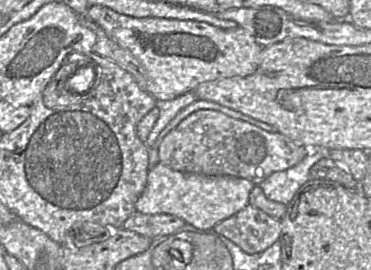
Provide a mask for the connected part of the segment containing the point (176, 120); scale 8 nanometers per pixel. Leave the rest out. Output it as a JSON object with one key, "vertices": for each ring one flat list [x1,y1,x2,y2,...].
{"vertices":[[197,100,194,103,188,105,183,110,181,110,171,121,170,123,159,133,158,137,155,140,155,143,153,146,158,147,162,140,165,138,165,136,173,130,182,120,184,120,186,117,191,115,192,113,199,111,199,110,215,110,218,112,221,112,229,117,232,117,234,119,239,119,244,122,248,122,254,126,257,126,261,128,262,130,265,130,267,132,275,132,276,130,269,124,256,120,252,117,249,117,247,115,244,115,238,111,234,111,230,108,227,108,225,106,222,106,220,104,217,104,215,102,210,101,204,101,204,100]]}

